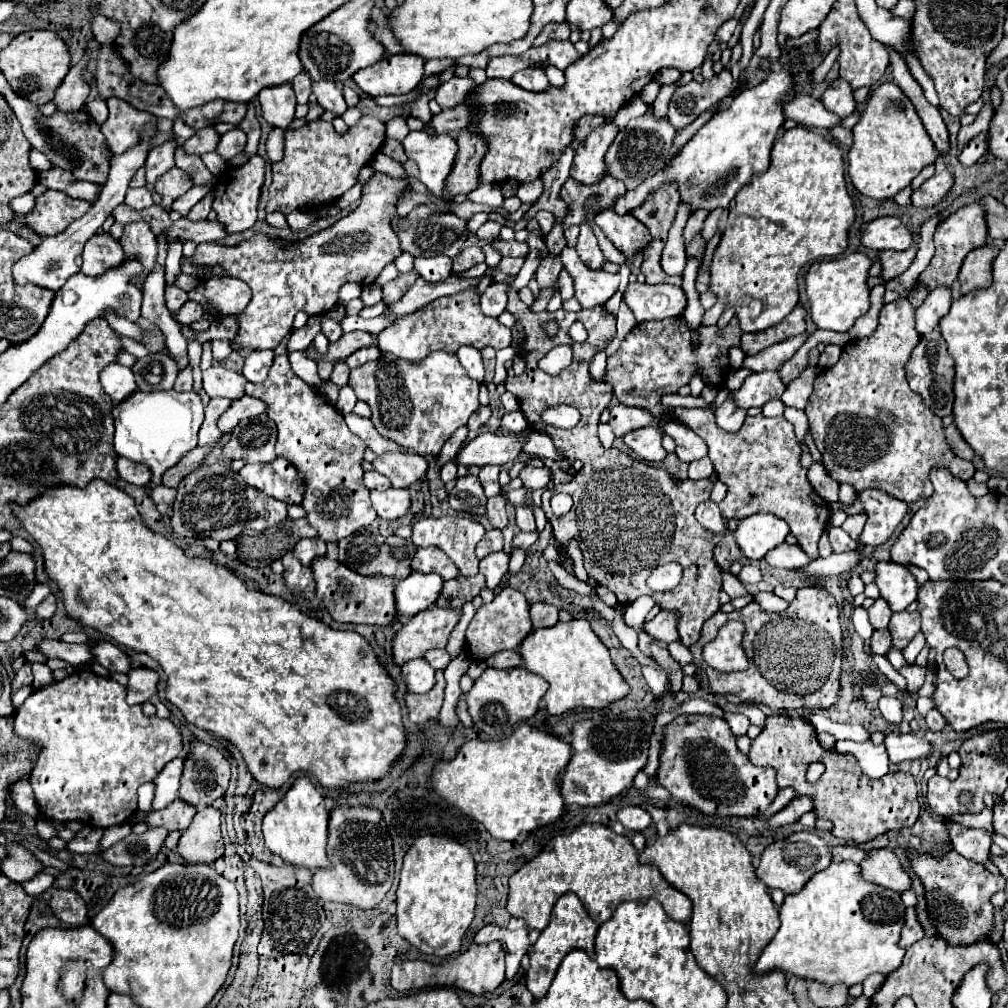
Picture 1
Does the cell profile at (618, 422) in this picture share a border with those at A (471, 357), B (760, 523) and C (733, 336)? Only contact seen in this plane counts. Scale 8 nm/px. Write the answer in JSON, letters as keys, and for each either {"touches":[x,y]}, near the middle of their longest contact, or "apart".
{"A":"apart","B":"apart","C":{"touches":[635,406]}}

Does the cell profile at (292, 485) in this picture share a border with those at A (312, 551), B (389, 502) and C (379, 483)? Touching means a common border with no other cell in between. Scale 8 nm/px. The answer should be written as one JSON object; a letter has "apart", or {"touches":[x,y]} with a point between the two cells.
{"A":"apart","B":"apart","C":"apart"}

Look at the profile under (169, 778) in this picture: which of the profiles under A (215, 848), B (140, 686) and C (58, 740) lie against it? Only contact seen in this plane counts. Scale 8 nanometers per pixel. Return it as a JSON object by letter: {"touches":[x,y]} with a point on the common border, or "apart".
{"A":"apart","B":"apart","C":{"touches":[164,766]}}

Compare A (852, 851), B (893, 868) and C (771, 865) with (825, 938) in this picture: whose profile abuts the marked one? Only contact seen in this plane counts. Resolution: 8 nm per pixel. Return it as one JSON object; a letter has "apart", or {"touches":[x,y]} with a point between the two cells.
{"A":{"touches":[845,860]},"B":{"touches":[873,882]},"C":{"touches":[808,879]}}

